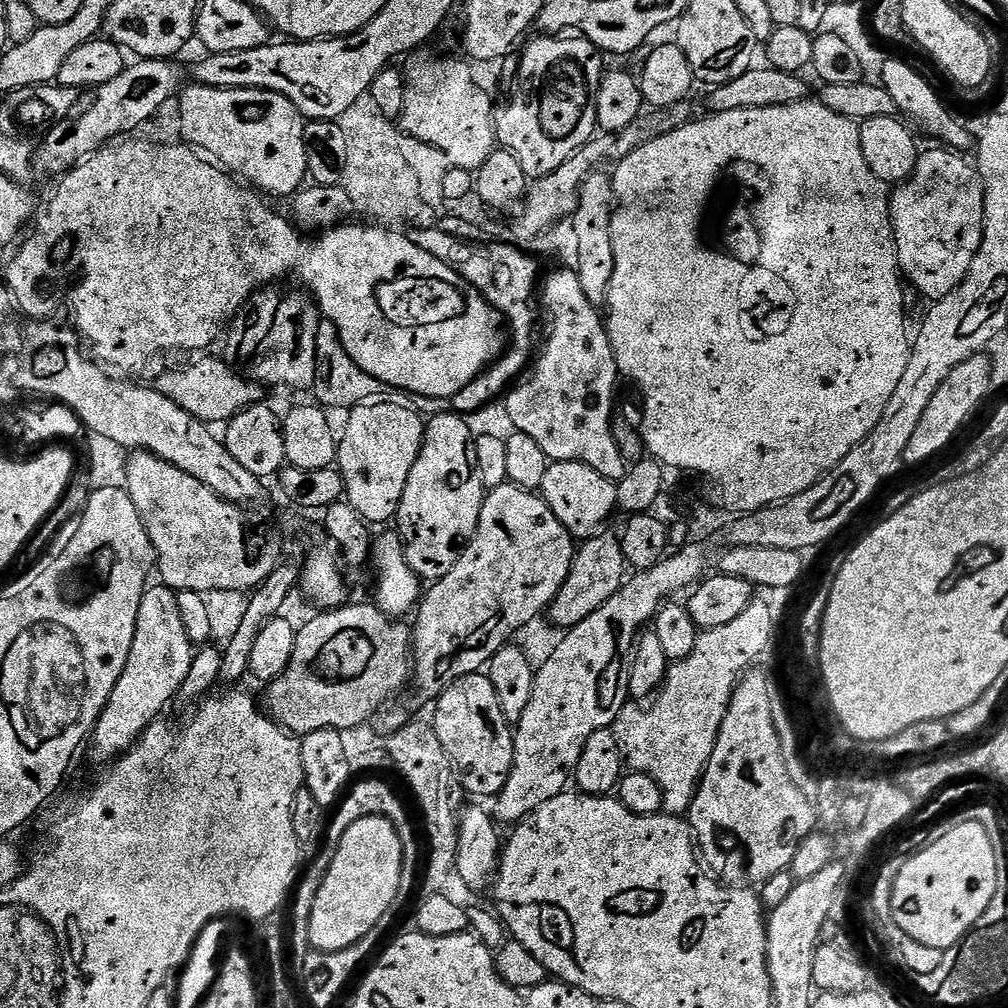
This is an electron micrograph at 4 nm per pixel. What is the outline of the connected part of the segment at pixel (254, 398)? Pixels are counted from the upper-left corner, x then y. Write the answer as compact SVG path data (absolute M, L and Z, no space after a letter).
M224 358L218 360L200 360L189 372L168 372L160 381L154 384L157 392L160 392L170 402L182 406L194 418L203 420L209 426L223 425L232 417L239 414L251 404L261 403L265 399L265 389L255 380L248 378L243 380L237 369L230 367Z

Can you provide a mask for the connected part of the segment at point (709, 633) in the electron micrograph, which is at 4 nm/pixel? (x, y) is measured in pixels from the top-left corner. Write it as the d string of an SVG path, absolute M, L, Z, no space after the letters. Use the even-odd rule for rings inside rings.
M754 598L746 606L746 610L742 610L742 614L734 618L734 622L726 622L726 626L703 629L697 635L694 650L688 657L675 661L669 667L664 685L651 703L647 706L640 702L625 704L618 718L612 723L612 732L618 738L624 759L630 765L631 771L646 774L658 782L664 798L663 811L669 816L683 817L688 807L692 805L696 789L700 787L700 779L704 777L704 771L710 762L710 754L714 754L714 746L718 742L726 710L730 706L740 677L745 675L755 665L752 663L771 647L772 641L768 639L771 632L771 620L767 614L769 606L767 599Z

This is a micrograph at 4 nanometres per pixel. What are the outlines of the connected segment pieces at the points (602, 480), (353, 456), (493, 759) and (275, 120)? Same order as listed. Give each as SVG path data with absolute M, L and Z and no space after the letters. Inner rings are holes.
M569 460L549 463L546 478L542 478L538 492L550 506L554 518L558 518L558 522L562 522L562 526L566 526L566 530L573 538L591 538L597 535L603 529L600 527L611 518L612 511L617 511L618 508L616 484L613 481L607 480L602 474L598 474L598 470L594 470L590 466Z
M369 402L367 404L357 404L355 408L351 409L347 413L348 421L344 424L344 432L342 428L342 435L338 440L338 471L340 473L340 477L344 480L344 496L346 497L346 503L362 517L365 522L369 525L375 526L375 524L384 524L393 519L396 515L396 511L398 510L398 506L400 505L400 499L402 498L402 494L406 488L406 478L410 476L410 470L416 459L418 458L418 454L420 453L420 447L426 443L426 436L424 436L424 420L419 416L418 413L415 412L412 408L407 408L404 404L380 404L384 402Z
M487 675L464 676L454 681L435 701L434 708L436 717L431 717L431 726L452 761L465 793L469 797L499 796L514 766L516 737L513 725L508 723L506 714L502 714L502 702L498 702L498 694L494 694Z
M192 82L179 93L178 101L180 132L185 136L183 139L193 149L203 150L213 161L223 165L229 173L235 174L241 181L247 182L261 193L273 192L276 196L288 198L300 192L305 183L303 180L306 180L308 176L308 155L304 145L306 120L285 96L267 90L250 90L249 88L226 90Z

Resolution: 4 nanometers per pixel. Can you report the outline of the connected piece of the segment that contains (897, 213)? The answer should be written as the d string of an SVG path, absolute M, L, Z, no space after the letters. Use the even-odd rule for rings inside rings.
M932 146L928 153L921 155L916 161L916 169L912 171L907 180L895 185L890 196L890 215L892 217L892 236L896 239L896 261L900 264L900 271L906 277L907 283L917 288L924 296L929 296L929 301L941 300L946 294L950 294L966 278L974 258L978 254L978 246L982 246L982 226L984 225L984 183L980 180L980 174L971 163L963 160L961 153L949 150L944 146Z

